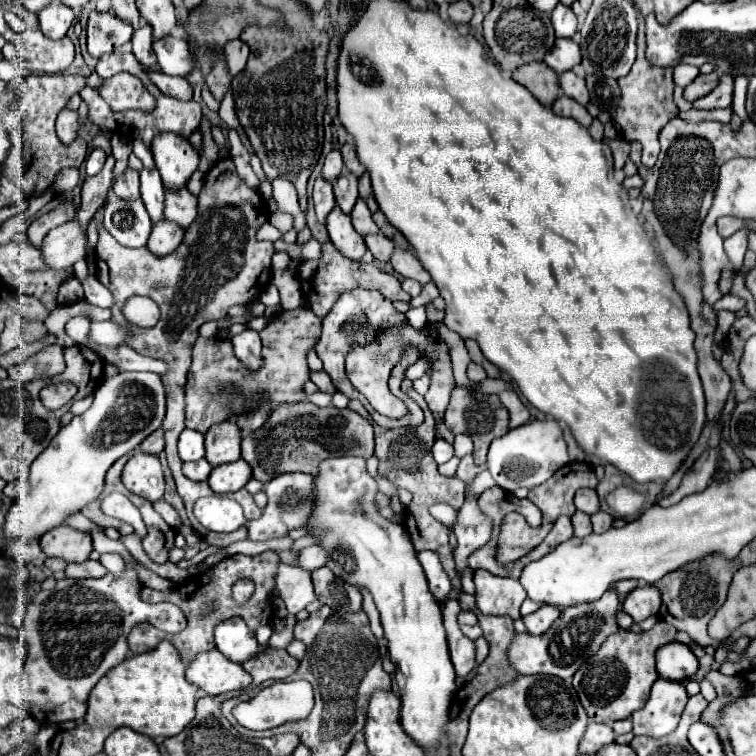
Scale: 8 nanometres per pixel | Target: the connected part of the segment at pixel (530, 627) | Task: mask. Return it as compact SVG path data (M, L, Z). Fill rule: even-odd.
M541 605L535 613L523 617L523 621L525 621L525 627L527 627L527 631L529 631L531 635L541 635L541 633L545 633L545 631L555 623L557 617L559 617L557 607Z

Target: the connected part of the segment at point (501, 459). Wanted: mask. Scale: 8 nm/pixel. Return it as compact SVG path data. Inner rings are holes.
M555 419L531 421L517 429L511 429L507 435L495 439L489 447L487 469L491 471L497 485L505 491L513 491L519 487L537 487L545 483L553 473L569 463L567 443L563 439L563 429Z

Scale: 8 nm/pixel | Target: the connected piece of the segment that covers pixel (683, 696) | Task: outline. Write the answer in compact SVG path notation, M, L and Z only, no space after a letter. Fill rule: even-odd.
M657 679L643 709L631 715L633 733L663 737L675 731L687 703L687 691L679 681Z

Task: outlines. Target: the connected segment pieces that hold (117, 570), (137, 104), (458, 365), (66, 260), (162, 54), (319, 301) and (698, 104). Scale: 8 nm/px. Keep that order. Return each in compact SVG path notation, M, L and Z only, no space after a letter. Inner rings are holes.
M101 555L101 559L99 559L113 575L121 575L123 571L125 571L125 563L123 563L123 559L119 557L119 555Z
M119 73L111 79L105 79L99 87L99 95L109 103L113 111L139 109L149 113L151 109L155 109L155 97L135 75L129 73Z
M435 322L431 326L450 348L455 382L462 387L470 386L466 370L471 359L465 347L464 340L457 333L449 330L443 322Z
M77 219L67 221L49 231L41 245L45 263L51 269L67 269L73 267L77 261L85 259L87 235L83 231L85 229L79 225Z
M171 35L153 43L153 51L159 59L159 69L165 75L189 75L195 69L195 55L189 49L187 39L175 39Z
M325 243L323 245L323 257L319 261L303 261L301 267L299 267L299 279L301 283L305 285L305 291L315 291L317 297L305 297L311 311L323 319L331 307L335 305L335 301L349 289L355 289L355 287L361 287L361 289L375 289L379 293L383 293L389 301L405 301L409 303L411 297L401 289L401 281L385 271L381 271L379 267L375 267L373 263L367 265L367 263L361 263L361 261L351 261L347 257L343 257L331 243Z
M723 75L721 83L715 87L715 91L711 91L709 95L705 95L703 99L693 101L693 107L695 109L731 107L731 99L733 99L733 77L731 75Z

